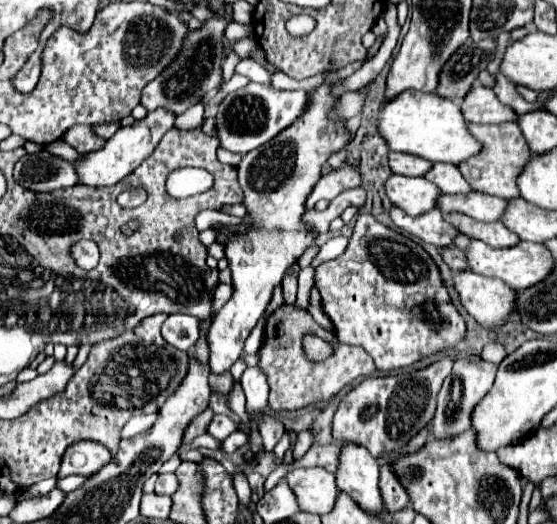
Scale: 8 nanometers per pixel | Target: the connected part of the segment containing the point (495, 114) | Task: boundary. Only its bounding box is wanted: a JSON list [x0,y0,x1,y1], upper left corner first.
[462,85,518,125]

